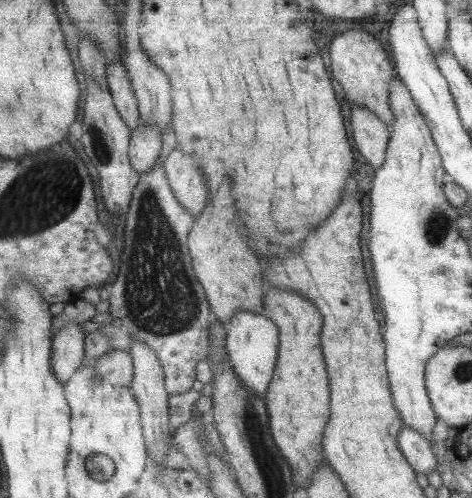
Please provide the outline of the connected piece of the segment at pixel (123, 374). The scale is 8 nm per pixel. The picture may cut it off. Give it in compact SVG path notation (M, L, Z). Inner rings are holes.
M110 348L94 359L92 371L111 386L130 388L133 375L132 357L126 351Z

